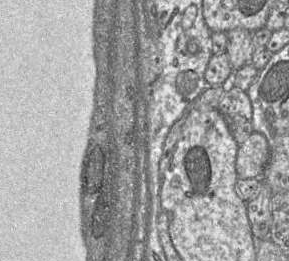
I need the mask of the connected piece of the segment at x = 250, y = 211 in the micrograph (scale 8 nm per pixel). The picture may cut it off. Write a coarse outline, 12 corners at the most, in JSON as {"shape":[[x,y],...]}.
{"shape":[[264,183],[247,202],[247,216],[255,240],[269,235],[273,192]]}

